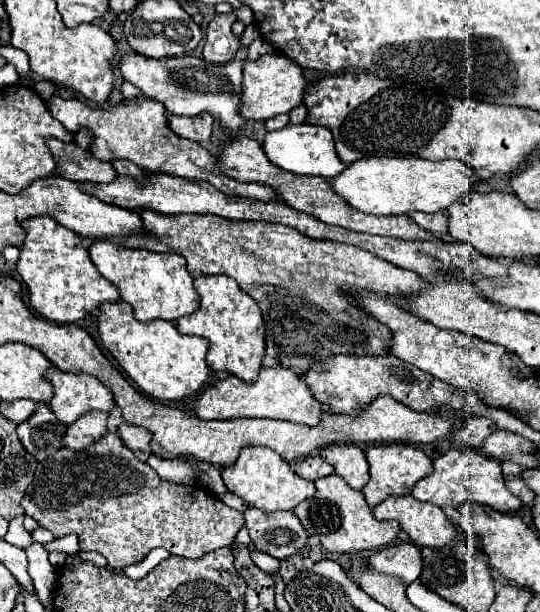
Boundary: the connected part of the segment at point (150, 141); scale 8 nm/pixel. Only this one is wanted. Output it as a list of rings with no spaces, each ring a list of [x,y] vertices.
[[[54,95],[48,103],[50,113],[72,133],[76,133],[82,125],[92,131],[98,147],[98,139],[102,139],[114,157],[128,159],[136,163],[140,169],[150,173],[168,173],[184,179],[202,179],[218,187],[226,195],[236,197],[250,197],[254,201],[282,201],[274,189],[268,185],[258,183],[240,183],[232,177],[226,177],[222,169],[218,169],[218,157],[212,155],[208,149],[204,149],[200,143],[178,137],[170,125],[168,125],[168,113],[162,103],[154,99],[126,99],[118,107],[112,109],[100,109],[94,105],[86,105],[84,101],[78,101],[76,97],[60,97]]]

